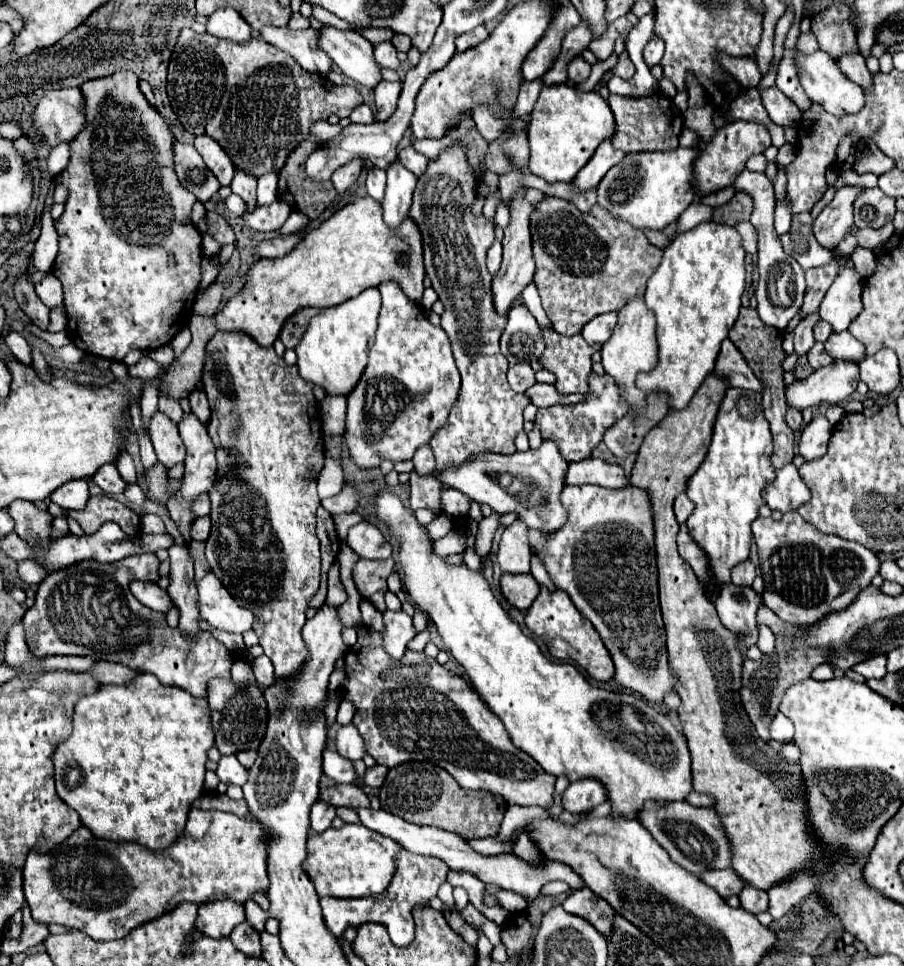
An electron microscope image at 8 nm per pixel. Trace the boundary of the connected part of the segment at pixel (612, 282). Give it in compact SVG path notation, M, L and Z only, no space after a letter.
M544 197L536 205L530 223L532 251L536 261L534 285L542 299L542 307L554 325L554 331L566 337L578 335L582 327L596 315L618 311L626 305L628 299L642 295L646 291L646 281L660 265L662 249L650 245L642 231L636 231L634 227L620 223L620 219L612 219L612 215L608 215L608 211L604 211L600 205L594 205L588 213L580 213L576 205L572 205L570 201L558 197Z

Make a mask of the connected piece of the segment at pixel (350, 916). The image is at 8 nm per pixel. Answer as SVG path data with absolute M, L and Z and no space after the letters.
M402 849L396 855L396 873L384 893L372 897L360 897L360 899L336 899L336 897L322 899L320 905L322 905L324 921L334 937L340 937L346 927L358 927L362 923L384 923L388 927L392 943L398 947L406 947L414 939L414 923L410 915L412 907L428 905L428 899L434 897L442 881L446 881L446 875L448 875L448 865L444 861Z

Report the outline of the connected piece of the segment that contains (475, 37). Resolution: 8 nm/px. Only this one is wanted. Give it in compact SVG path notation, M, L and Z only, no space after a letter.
M480 25L480 27L476 27L474 31L464 33L464 35L460 35L460 37L456 39L456 51L472 49L472 47L476 47L478 43L482 43L484 39L488 39L488 31L486 31L484 25Z

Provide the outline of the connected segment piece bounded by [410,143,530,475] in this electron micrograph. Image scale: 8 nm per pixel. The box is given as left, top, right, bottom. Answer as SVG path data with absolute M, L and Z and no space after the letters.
M452 143L452 147L444 149L444 151L440 153L440 159L430 161L430 163L428 163L428 167L426 167L426 171L424 171L424 175L420 175L420 177L418 177L418 185L416 185L416 191L414 191L414 203L412 203L412 209L410 209L410 217L418 223L420 233L422 233L422 239L424 239L424 267L426 267L426 275L430 277L434 291L438 293L440 301L442 301L442 303L444 303L444 307L446 307L446 311L442 313L442 327L444 327L446 335L450 337L452 351L454 351L454 359L456 359L456 367L458 367L458 371L460 371L460 375L462 375L462 389L460 389L460 397L458 397L458 401L456 401L454 409L450 411L448 423L446 423L446 427L442 427L442 429L440 429L440 431L432 437L432 441L430 441L430 447L432 447L434 457L436 457L436 473L438 473L438 475L440 475L440 471L446 471L448 467L458 467L458 463L464 463L466 459L470 459L470 457L472 457L472 455L476 455L476 453L492 451L492 453L500 453L500 455L512 455L512 453L516 451L516 447L514 447L514 437L518 435L518 431L522 431L522 411L524 411L524 409L526 409L526 405L530 403L530 399L528 399L526 395L522 395L522 393L514 393L514 391L510 389L508 381L506 381L508 361L506 361L506 357L500 353L500 345L498 345L500 335L502 335L502 329L504 329L504 325L506 325L506 317L498 315L498 313L496 313L496 309L494 309L494 303L492 303L492 289L490 289L492 275L488 273L486 263L484 263L484 261L486 261L486 251L484 251L484 249L480 249L480 217L484 217L484 215L474 215L474 213L472 213L472 203L474 203L474 199L476 199L476 187L478 187L478 183L476 183L476 175L474 175L474 173L476 173L476 171L472 171L472 165L468 163L468 157L466 157L466 151L464 151L464 145L462 145L462 143Z

